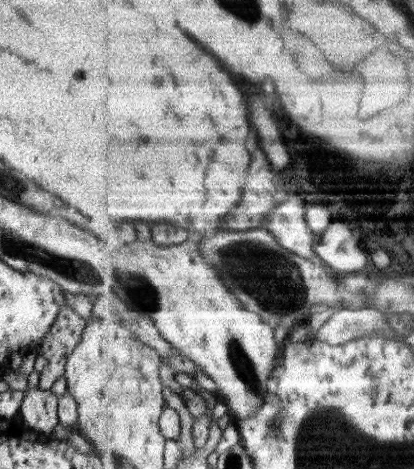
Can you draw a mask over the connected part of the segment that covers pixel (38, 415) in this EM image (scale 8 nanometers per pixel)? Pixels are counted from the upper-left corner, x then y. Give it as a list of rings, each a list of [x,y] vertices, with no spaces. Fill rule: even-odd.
[[[37,386],[28,387],[23,392],[25,396],[18,413],[22,423],[33,431],[51,434],[59,423],[59,396],[48,389],[42,391]]]

